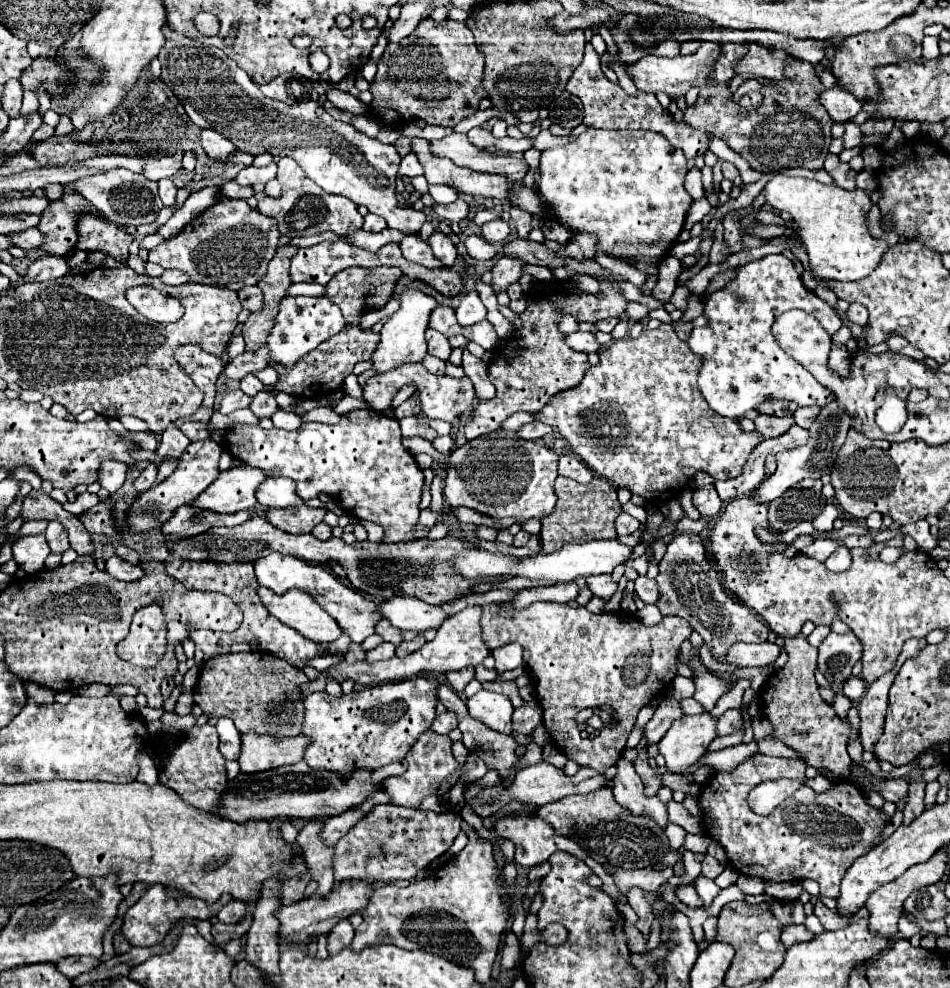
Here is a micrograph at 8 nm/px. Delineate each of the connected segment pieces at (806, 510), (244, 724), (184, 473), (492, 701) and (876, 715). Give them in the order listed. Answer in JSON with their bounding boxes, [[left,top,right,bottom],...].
[[768,481,826,533],[194,651,308,737],[128,439,222,533],[468,691,512,733],[858,665,900,751]]

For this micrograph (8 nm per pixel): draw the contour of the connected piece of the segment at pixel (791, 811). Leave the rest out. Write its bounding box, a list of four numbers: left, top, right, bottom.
[698,755,884,899]

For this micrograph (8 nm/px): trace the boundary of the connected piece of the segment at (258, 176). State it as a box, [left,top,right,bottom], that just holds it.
[234,163,276,185]

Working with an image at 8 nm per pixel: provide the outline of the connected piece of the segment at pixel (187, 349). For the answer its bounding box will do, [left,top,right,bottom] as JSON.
[174,345,224,423]

